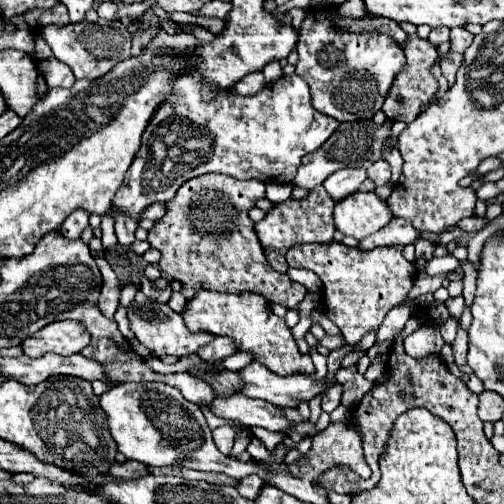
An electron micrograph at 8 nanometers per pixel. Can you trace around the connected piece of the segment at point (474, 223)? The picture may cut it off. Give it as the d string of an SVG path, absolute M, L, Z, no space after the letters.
M471 216L471 218L463 218L463 220L459 222L459 226L455 226L455 228L461 228L461 230L465 230L465 232L479 232L485 224L487 224L485 218L475 218L475 216Z

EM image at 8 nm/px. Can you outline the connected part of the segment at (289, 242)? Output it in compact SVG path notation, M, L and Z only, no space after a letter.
M317 186L315 190L311 190L311 194L303 200L285 200L281 204L275 204L261 222L255 224L255 232L257 238L263 246L263 252L269 260L269 264L285 274L287 272L287 262L285 262L285 254L291 246L299 246L305 242L333 242L333 232L335 232L335 224L333 224L333 206L335 202L329 198L329 194L325 192L323 186Z

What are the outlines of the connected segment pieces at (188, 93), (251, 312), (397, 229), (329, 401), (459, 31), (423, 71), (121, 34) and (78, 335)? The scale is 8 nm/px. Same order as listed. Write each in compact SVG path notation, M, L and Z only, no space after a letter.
M197 74L175 80L173 94L155 112L153 120L149 122L149 126L143 134L139 154L135 156L131 168L127 170L127 178L123 180L121 188L117 190L117 194L113 198L113 206L107 212L109 216L123 212L139 222L141 214L147 206L151 206L155 202L169 202L183 182L197 178L201 174L211 174L211 172L227 174L237 180L255 178L265 184L267 182L291 184L301 158L305 154L315 152L339 126L339 122L335 118L325 116L311 106L309 86L297 74L281 76L275 82L275 88L267 86L267 88L263 88L263 92L259 92L255 96L247 96L247 98L229 90L227 94L225 92L219 94L219 98L215 98L213 102L203 102L199 86L201 86L201 78Z
M199 290L195 298L187 302L183 320L191 332L209 332L213 336L231 338L237 350L253 354L255 362L261 362L279 376L315 372L311 356L299 352L285 320L271 312L267 300L261 294L221 294L213 290Z
M393 218L377 234L371 234L371 236L363 238L357 248L359 250L371 250L371 248L377 248L377 246L395 246L395 244L407 246L407 244L415 244L419 238L421 238L421 232L415 230L409 220Z
M335 384L335 386L331 386L331 388L323 394L323 398L321 398L321 408L323 408L323 412L331 414L331 412L339 406L339 402L341 402L341 386Z
M453 28L451 30L451 50L453 52L463 54L471 42L473 42L473 34L467 32L465 28Z
M411 34L409 36L409 42L405 40L401 48L405 52L407 64L395 76L395 82L391 84L391 90L387 92L387 98L383 102L383 112L387 114L389 120L401 120L405 124L411 124L415 120L415 116L421 112L421 106L429 104L433 100L435 92L439 90L439 82L431 74L433 64L439 60L439 52L437 52L437 46L433 42L423 40L417 34Z
M99 18L97 22L83 20L83 22L67 24L67 26L51 24L51 26L43 26L41 36L51 46L53 56L73 70L75 78L97 80L103 74L107 74L117 62L131 56L131 34L117 20L101 20Z
M55 322L47 324L39 334L33 334L31 338L21 342L23 354L37 358L47 352L59 354L59 356L71 356L81 352L89 344L89 334L79 322Z

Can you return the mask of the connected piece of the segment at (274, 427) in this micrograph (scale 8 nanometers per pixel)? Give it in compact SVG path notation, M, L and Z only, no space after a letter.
M233 394L229 398L215 398L211 402L211 412L219 418L237 420L243 426L261 426L269 432L279 432L287 436L289 428L293 426L291 420L287 420L281 412L281 408L271 406L263 400L251 400L243 394Z

